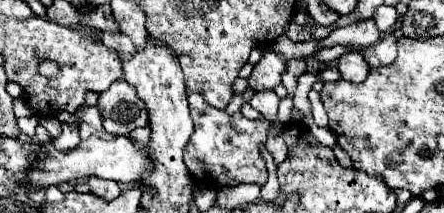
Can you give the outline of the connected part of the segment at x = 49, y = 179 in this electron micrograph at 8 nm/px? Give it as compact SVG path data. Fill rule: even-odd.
M90 136L88 140L82 140L78 144L78 148L70 150L68 154L58 152L52 142L44 144L40 162L34 166L34 172L30 174L30 182L32 184L42 184L42 188L50 186L50 184L60 184L60 182L80 182L80 178L88 178L88 176L98 176L98 178L106 178L106 180L114 180L118 184L130 184L130 182L140 182L144 178L146 172L150 172L154 168L152 158L148 156L146 148L136 148L136 140L128 138L128 136L116 136L114 140L106 142L100 140L96 136Z

